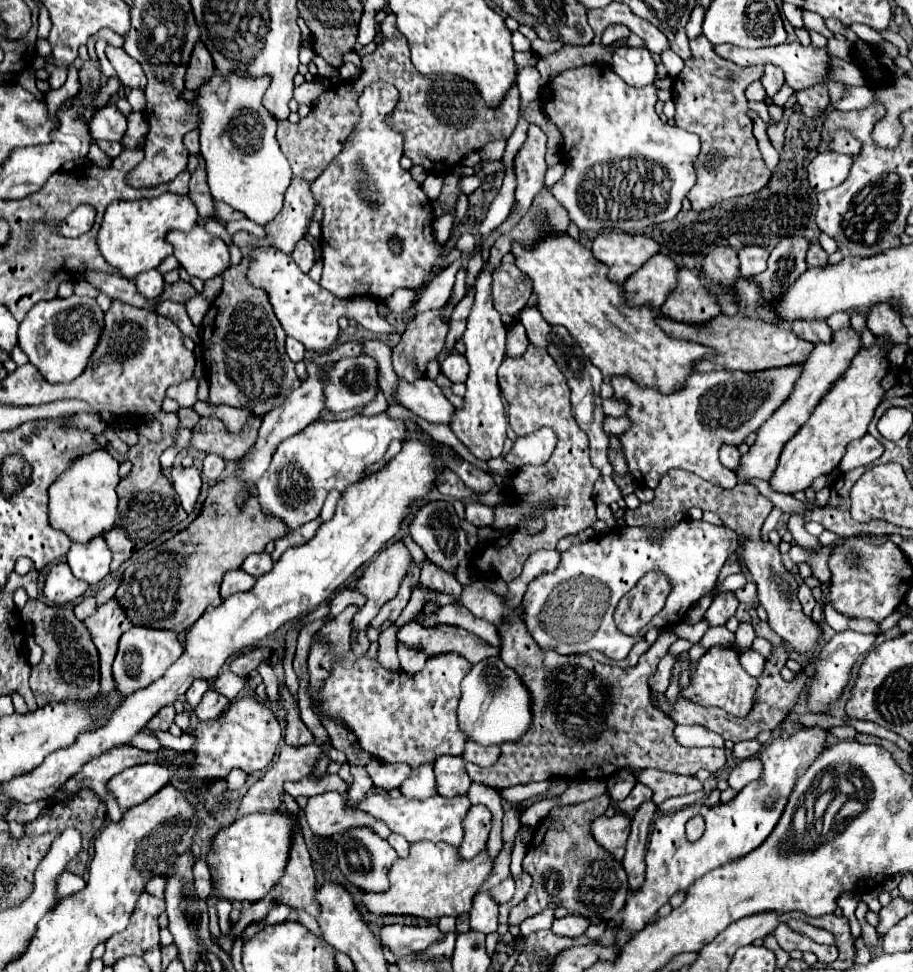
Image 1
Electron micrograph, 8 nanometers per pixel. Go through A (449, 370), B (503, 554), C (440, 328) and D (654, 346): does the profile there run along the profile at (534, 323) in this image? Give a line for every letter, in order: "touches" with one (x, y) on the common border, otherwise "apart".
A: apart
B: touches (537, 346)
C: apart
D: touches (543, 315)

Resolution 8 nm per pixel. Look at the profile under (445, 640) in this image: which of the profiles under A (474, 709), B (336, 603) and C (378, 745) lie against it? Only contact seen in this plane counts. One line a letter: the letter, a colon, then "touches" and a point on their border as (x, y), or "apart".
A: touches (484, 659)
B: apart
C: touches (452, 651)

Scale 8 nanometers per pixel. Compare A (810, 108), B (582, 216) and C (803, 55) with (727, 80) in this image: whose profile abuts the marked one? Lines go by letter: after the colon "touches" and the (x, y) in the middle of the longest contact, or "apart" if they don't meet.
A: apart
B: touches (696, 157)
C: touches (735, 62)

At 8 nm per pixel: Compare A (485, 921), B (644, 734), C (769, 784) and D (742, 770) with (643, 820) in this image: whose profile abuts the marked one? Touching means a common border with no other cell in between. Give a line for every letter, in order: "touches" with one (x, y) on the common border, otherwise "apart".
A: apart
B: apart
C: touches (644, 862)
D: apart

